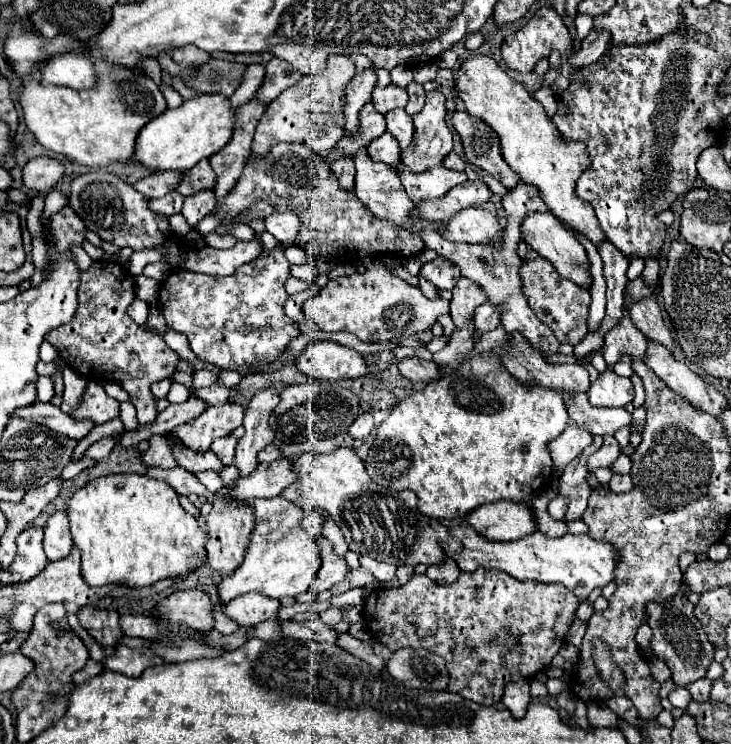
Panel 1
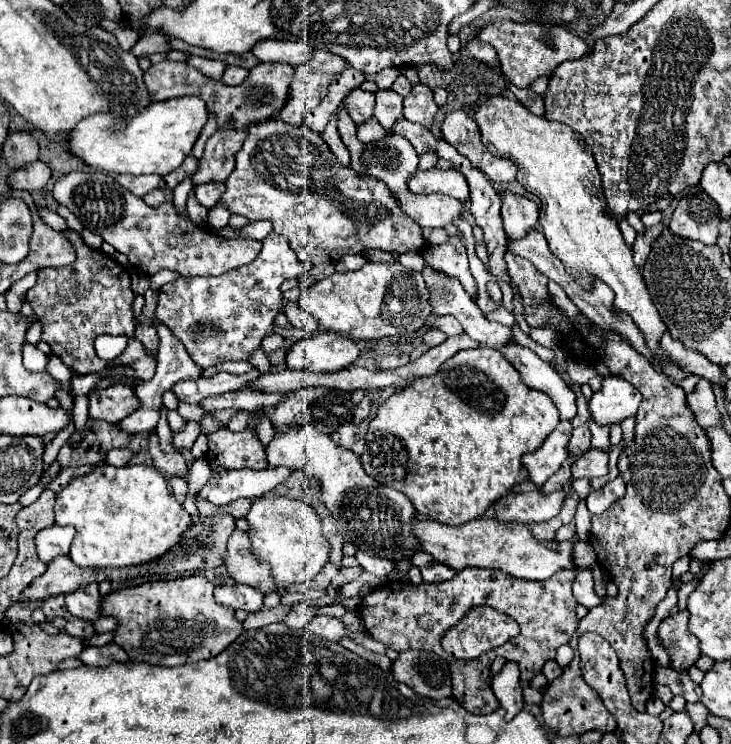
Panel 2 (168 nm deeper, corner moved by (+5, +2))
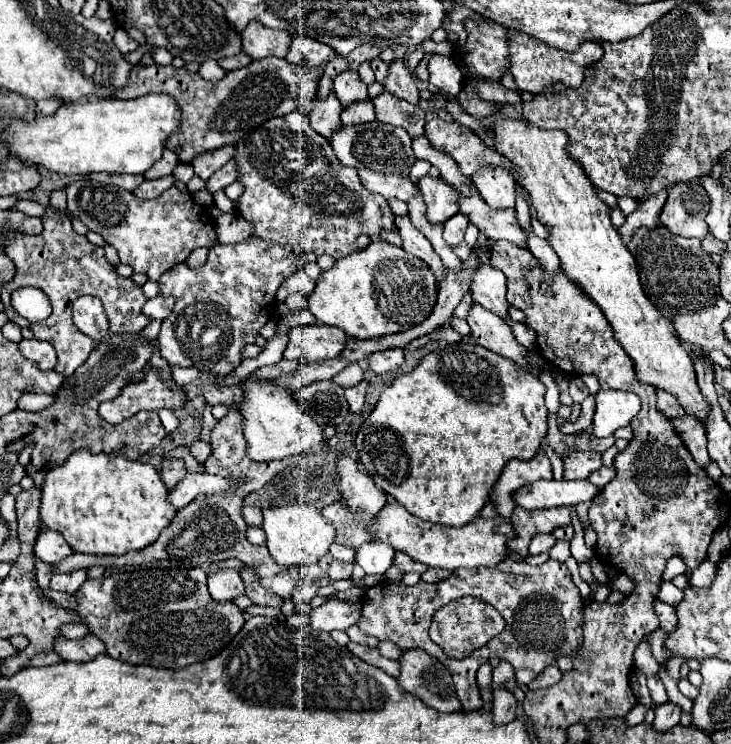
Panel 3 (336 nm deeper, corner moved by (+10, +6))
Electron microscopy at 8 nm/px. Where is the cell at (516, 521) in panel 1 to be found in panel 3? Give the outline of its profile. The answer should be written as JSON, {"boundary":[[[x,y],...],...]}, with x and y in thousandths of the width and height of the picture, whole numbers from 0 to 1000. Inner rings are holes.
{"boundary":[[[733,647],[703,663],[706,679],[717,684],[747,681],[785,681],[796,673],[810,673],[821,663],[821,655],[807,647]]]}

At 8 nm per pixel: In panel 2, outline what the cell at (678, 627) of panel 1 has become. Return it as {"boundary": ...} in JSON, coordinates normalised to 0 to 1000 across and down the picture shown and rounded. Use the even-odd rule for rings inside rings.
{"boundary":[[[929,821],[923,827],[915,827],[902,840],[902,859],[915,878],[918,897],[923,902],[940,902],[951,888],[959,883],[959,870],[953,856],[948,856],[940,845],[940,821]]]}

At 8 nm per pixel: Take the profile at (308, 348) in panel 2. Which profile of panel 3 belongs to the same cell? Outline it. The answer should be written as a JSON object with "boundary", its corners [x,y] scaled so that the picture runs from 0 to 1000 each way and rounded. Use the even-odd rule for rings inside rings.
{"boundary":[[[419,437],[397,445],[389,480],[410,485],[416,491],[432,488],[465,477],[471,464],[473,448],[468,442],[451,437]]]}

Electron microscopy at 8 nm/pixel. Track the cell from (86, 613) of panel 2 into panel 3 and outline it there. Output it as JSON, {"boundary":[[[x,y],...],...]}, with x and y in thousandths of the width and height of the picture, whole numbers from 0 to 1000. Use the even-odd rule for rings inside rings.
{"boundary":[[[107,765],[101,770],[71,770],[68,776],[68,792],[77,794],[90,794],[90,797],[104,797],[107,789],[115,784],[118,778],[118,767]]]}

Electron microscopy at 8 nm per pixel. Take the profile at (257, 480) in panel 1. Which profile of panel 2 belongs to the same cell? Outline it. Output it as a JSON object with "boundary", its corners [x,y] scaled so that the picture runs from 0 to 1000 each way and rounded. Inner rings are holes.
{"boundary":[[[365,628],[360,633],[349,630],[324,630],[311,633],[302,644],[286,647],[269,665],[286,671],[294,679],[308,679],[324,671],[349,671],[373,660],[382,649],[395,641],[395,630],[390,628]]]}

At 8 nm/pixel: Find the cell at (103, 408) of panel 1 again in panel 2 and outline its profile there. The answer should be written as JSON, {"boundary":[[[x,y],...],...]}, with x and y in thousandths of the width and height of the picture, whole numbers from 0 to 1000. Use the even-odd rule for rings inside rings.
{"boundary":[[[152,517],[146,523],[127,523],[122,528],[122,560],[138,563],[146,569],[160,569],[182,550],[187,550],[190,539],[182,523],[171,517]]]}

